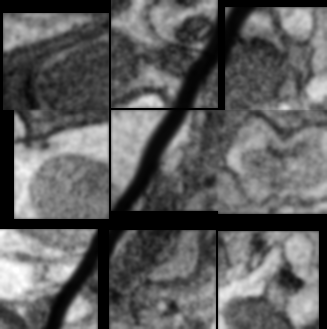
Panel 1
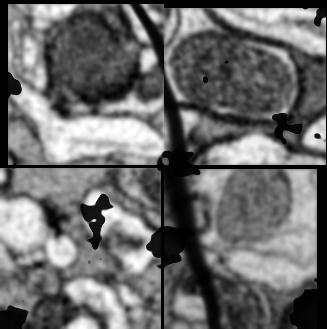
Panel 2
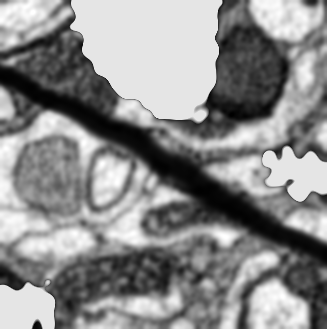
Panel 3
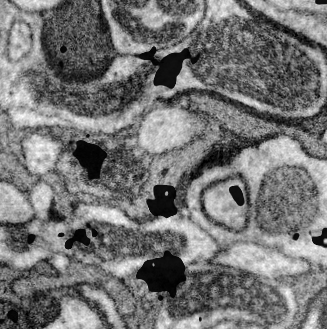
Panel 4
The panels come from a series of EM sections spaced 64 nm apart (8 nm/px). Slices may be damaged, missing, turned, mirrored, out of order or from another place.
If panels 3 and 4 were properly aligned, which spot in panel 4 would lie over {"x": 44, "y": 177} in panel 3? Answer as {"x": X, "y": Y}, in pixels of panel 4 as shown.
{"x": 289, "y": 199}

